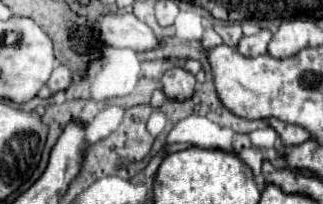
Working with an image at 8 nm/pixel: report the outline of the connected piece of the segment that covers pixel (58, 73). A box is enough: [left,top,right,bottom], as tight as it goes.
[48,65,72,93]

